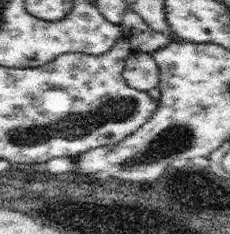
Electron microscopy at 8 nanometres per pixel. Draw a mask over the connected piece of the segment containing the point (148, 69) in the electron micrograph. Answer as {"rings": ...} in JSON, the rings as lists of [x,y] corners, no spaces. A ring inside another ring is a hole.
{"rings":[[[133,50],[125,62],[122,76],[129,87],[139,91],[149,91],[160,85],[158,65],[150,53]]]}

